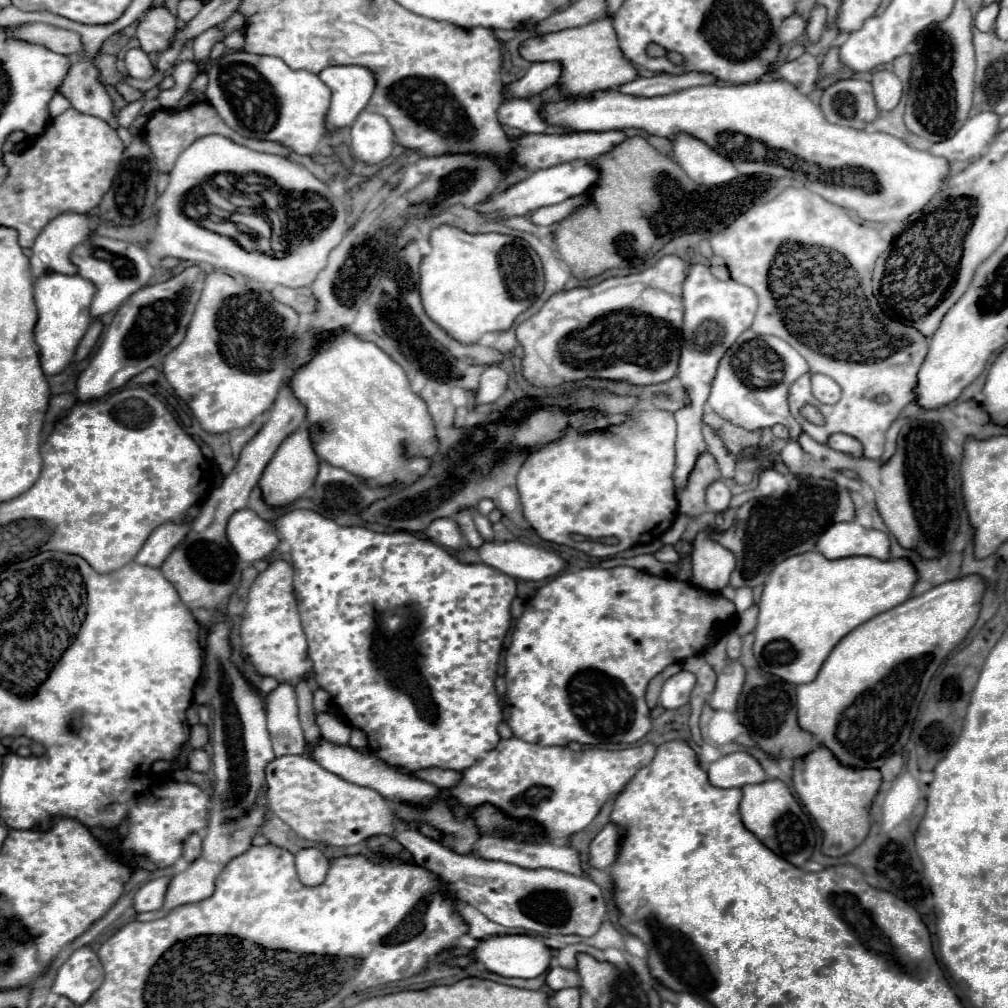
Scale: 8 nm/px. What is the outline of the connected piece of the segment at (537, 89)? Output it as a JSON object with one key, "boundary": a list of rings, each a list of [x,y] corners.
{"boundary":[[[535,62],[521,80],[507,86],[507,92],[509,96],[515,98],[531,98],[541,94],[545,88],[557,84],[559,76],[561,76],[559,62]]]}

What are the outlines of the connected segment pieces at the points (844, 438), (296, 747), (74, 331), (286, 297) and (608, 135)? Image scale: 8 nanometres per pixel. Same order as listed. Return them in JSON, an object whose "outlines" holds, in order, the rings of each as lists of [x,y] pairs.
{"outlines":[[[[833,434],[829,438],[829,446],[833,450],[837,450],[837,452],[851,454],[853,458],[861,458],[863,456],[863,446],[853,436],[847,436],[847,434]]],[[[279,684],[279,688],[267,696],[267,730],[277,756],[305,754],[305,738],[297,716],[297,698],[289,684]]],[[[51,272],[35,280],[33,292],[35,292],[37,310],[39,310],[39,320],[35,326],[35,342],[41,348],[41,368],[47,376],[63,372],[67,364],[73,360],[75,348],[93,320],[89,306],[95,290],[97,290],[95,284],[79,274],[67,276],[67,274]]],[[[273,288],[271,292],[277,300],[289,304],[299,314],[313,314],[313,294],[309,288]]],[[[621,131],[575,132],[575,134],[527,134],[517,144],[517,160],[525,164],[525,168],[551,168],[569,160],[595,160],[607,152],[611,152],[617,144],[621,144],[627,136]]]]}

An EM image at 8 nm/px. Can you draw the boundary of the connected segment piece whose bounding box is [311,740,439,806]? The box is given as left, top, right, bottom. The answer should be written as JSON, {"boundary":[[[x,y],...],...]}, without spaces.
{"boundary":[[[321,740],[313,748],[311,756],[313,756],[313,760],[317,764],[327,768],[329,772],[341,776],[347,782],[373,788],[373,790],[377,790],[379,794],[383,794],[391,802],[409,802],[409,804],[425,806],[439,792],[439,788],[433,788],[433,784],[425,784],[423,780],[409,780],[409,776],[401,776],[401,772],[397,772],[397,768],[391,768],[389,764],[383,764],[377,756],[365,754],[365,752],[357,752],[355,748],[349,748],[349,746],[335,746],[335,744],[327,742],[327,740]]]}

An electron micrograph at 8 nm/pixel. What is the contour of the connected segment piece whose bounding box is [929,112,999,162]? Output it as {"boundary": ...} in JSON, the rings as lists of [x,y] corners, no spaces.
{"boundary":[[[979,112],[965,122],[965,126],[941,144],[933,144],[929,152],[945,156],[949,162],[979,158],[999,130],[999,114]]]}

